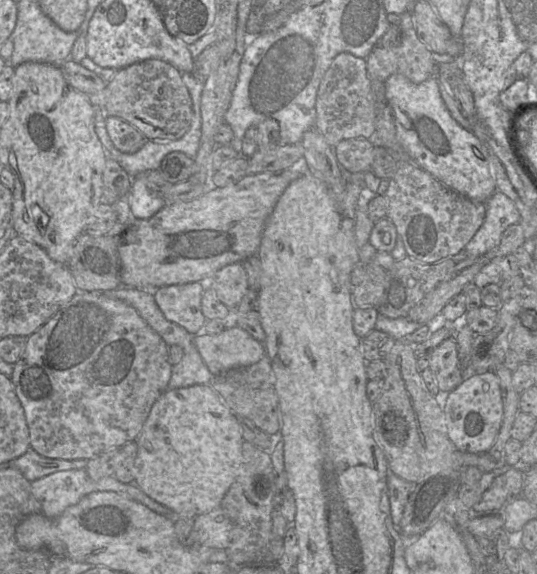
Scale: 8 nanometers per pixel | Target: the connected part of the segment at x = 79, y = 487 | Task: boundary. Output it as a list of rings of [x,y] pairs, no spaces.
[[[72,469],[52,473],[43,478],[31,482],[33,495],[41,503],[41,512],[48,518],[54,519],[61,515],[68,507],[78,503],[84,496],[100,491],[114,491],[130,499],[136,500],[149,509],[166,517],[176,518],[174,512],[167,506],[157,502],[145,494],[134,483],[123,483],[114,476],[106,476],[99,480],[93,480],[89,477],[85,469]]]

